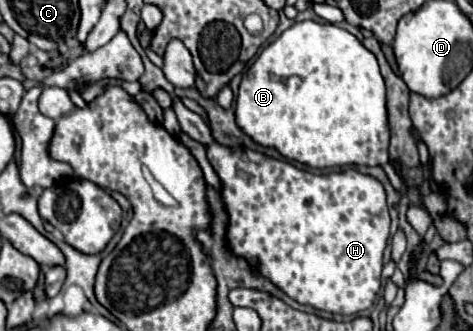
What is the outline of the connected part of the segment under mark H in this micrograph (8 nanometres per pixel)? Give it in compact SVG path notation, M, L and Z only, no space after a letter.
M173 97L173 109L177 113L181 132L207 147L207 159L225 185L221 197L229 211L227 239L229 249L235 255L249 261L257 259L257 273L273 281L297 303L341 315L355 315L375 303L377 291L381 289L385 241L389 239L389 211L385 189L377 179L363 175L357 169L313 175L309 171L297 169L291 163L277 161L249 149L227 149L211 137L205 121L197 113L187 109L179 97Z

